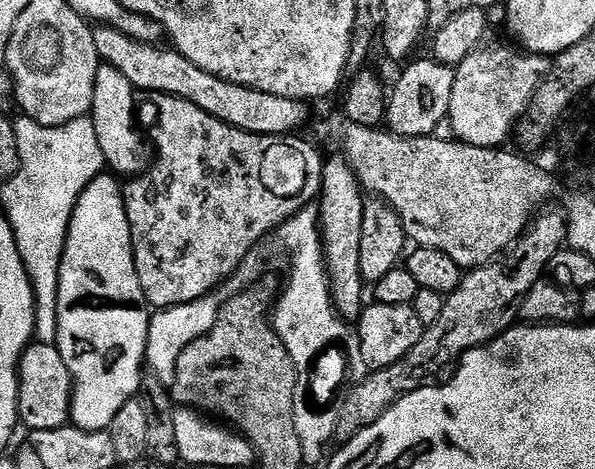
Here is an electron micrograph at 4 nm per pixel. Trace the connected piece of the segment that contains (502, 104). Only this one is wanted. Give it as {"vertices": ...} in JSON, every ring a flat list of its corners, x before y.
{"vertices":[[485,39,480,45,470,51,460,65,455,66,454,95,450,98,450,111,448,121,457,138,467,145,499,149,505,144,504,140,513,136,514,130,527,114,532,104,536,89,541,81,548,76,550,61,547,56,539,53,529,53,515,44,507,45,504,41,491,41]]}

